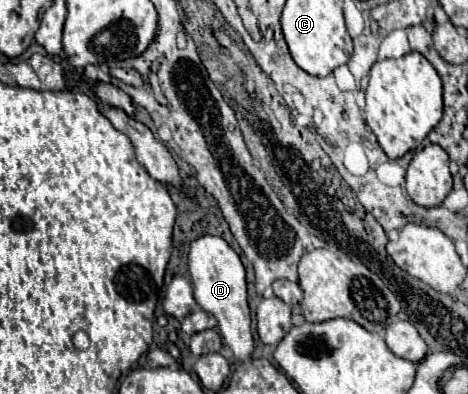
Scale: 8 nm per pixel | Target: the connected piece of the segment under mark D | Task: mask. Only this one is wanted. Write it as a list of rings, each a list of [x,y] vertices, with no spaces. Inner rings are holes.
[[[204,234],[190,244],[188,252],[188,272],[194,286],[196,302],[210,314],[216,316],[222,340],[232,348],[238,360],[244,360],[254,350],[252,328],[250,328],[250,308],[246,296],[246,270],[240,256],[230,248],[230,244],[212,234]]]

